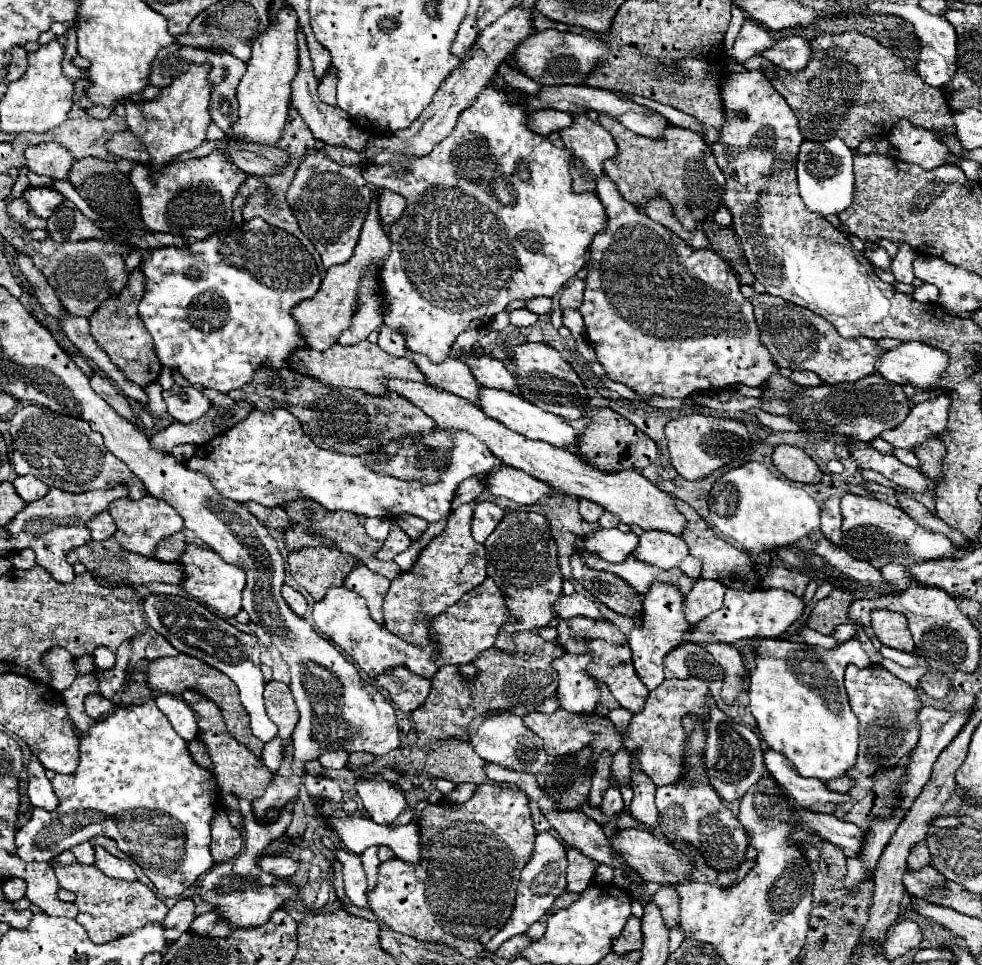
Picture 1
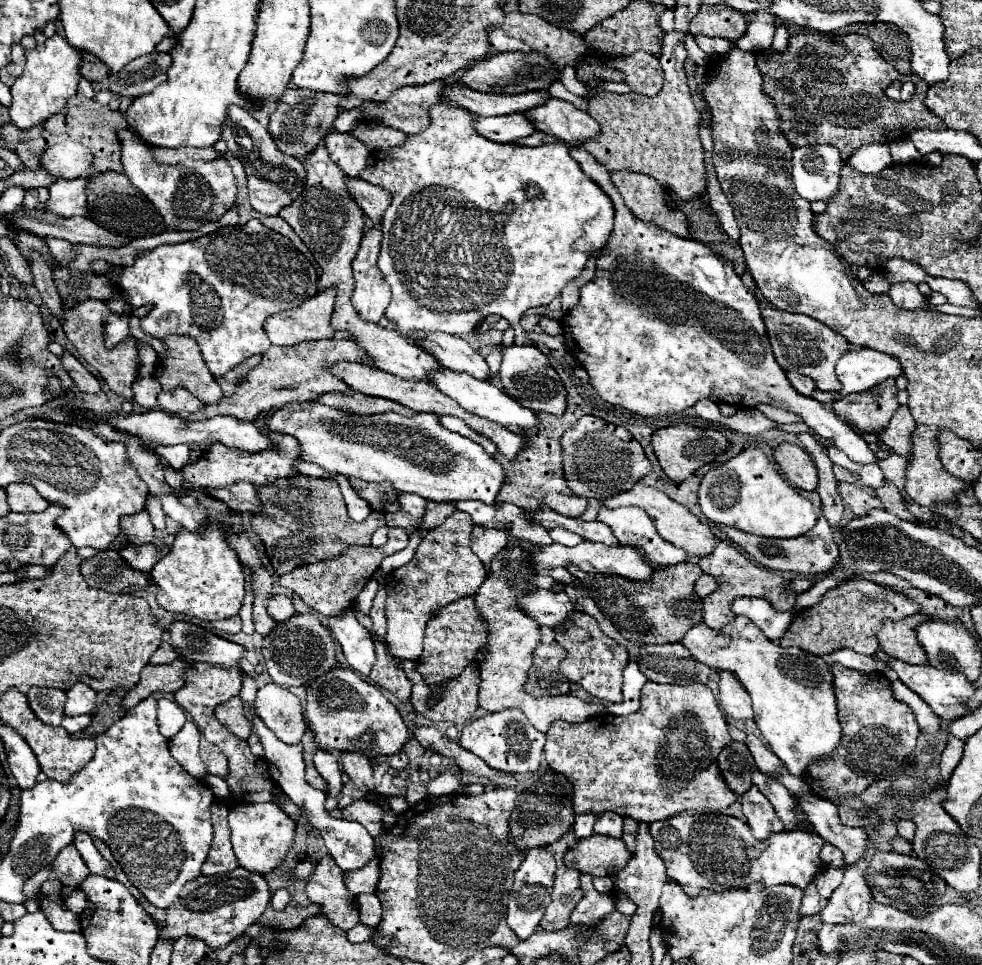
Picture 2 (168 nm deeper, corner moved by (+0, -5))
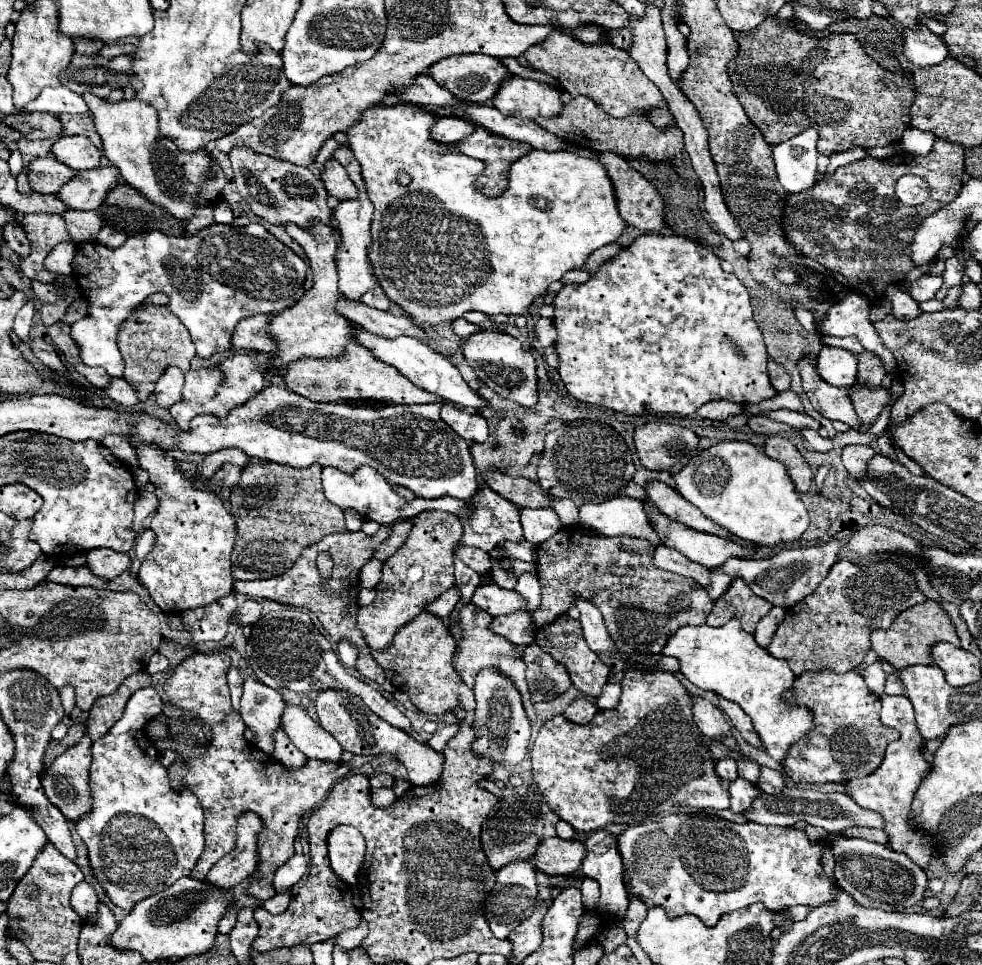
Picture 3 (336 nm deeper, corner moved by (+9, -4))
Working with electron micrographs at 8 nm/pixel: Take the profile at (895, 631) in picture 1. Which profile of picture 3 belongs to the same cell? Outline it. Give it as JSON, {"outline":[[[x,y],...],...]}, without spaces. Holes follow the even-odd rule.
{"outline":[[[929,599],[925,603],[919,603],[919,605],[903,611],[901,615],[897,615],[897,619],[891,623],[889,629],[875,629],[871,633],[873,651],[881,659],[891,663],[895,669],[903,669],[907,665],[931,665],[933,663],[931,647],[939,641],[959,645],[959,637],[953,629],[953,623],[951,623],[949,615],[933,599]]]}

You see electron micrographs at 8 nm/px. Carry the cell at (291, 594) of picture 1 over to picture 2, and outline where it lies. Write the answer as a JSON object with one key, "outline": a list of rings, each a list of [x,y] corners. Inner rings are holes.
{"outline":[[[272,596],[268,600],[266,610],[268,610],[268,616],[276,622],[282,622],[282,620],[288,620],[288,616],[294,616],[292,600],[286,596]]]}

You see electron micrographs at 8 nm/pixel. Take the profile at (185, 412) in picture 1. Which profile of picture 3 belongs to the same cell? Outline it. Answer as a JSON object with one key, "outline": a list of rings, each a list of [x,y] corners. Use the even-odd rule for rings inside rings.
{"outline":[[[169,367],[161,375],[159,383],[155,385],[153,397],[155,397],[155,401],[157,401],[159,407],[169,409],[171,405],[179,403],[179,399],[183,399],[181,389],[183,389],[183,373],[177,367]]]}

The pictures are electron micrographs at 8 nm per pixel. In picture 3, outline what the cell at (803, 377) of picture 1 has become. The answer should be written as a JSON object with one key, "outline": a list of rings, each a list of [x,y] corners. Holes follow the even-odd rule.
{"outline":[[[769,361],[769,377],[771,377],[771,385],[777,391],[787,391],[791,387],[791,377],[775,361]]]}

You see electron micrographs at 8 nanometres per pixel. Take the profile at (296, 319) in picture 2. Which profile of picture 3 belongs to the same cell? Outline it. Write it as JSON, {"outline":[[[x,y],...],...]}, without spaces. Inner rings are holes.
{"outline":[[[253,315],[253,317],[241,319],[233,333],[235,349],[251,349],[251,351],[263,351],[263,353],[275,351],[275,341],[267,331],[267,325],[271,323],[271,319],[273,315]]]}

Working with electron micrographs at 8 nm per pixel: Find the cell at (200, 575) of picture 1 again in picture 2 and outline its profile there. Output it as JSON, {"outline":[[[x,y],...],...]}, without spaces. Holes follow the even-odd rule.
{"outline":[[[208,520],[194,534],[180,528],[172,550],[162,556],[150,576],[156,584],[156,600],[168,612],[186,614],[200,620],[224,620],[238,614],[244,600],[244,574],[236,552],[228,546],[226,528],[218,520]]]}

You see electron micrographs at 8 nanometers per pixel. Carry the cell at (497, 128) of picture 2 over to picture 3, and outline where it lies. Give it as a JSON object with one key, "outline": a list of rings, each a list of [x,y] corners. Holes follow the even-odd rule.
{"outline":[[[445,115],[435,123],[433,137],[441,143],[453,145],[459,139],[467,139],[467,135],[471,135],[471,131],[475,131],[475,129],[477,127],[471,127],[471,123],[467,123],[467,119],[455,119],[455,115]]]}

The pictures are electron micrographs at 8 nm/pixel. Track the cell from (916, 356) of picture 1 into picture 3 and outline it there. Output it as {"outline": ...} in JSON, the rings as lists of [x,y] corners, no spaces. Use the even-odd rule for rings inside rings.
{"outline":[[[823,347],[817,355],[819,375],[835,387],[851,387],[857,379],[859,359],[855,353],[839,347]]]}

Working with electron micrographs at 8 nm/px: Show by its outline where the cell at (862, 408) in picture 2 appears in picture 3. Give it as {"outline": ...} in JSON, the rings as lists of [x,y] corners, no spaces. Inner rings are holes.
{"outline":[[[861,353],[859,355],[859,375],[857,375],[857,383],[861,387],[869,387],[869,389],[877,389],[881,387],[883,377],[887,375],[885,367],[881,365],[881,359],[871,355],[871,353]]]}

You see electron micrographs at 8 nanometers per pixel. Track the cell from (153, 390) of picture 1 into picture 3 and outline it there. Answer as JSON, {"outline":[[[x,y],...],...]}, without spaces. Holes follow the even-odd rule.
{"outline":[[[113,377],[111,385],[105,387],[105,393],[123,407],[133,407],[135,403],[139,403],[139,393],[123,377]]]}

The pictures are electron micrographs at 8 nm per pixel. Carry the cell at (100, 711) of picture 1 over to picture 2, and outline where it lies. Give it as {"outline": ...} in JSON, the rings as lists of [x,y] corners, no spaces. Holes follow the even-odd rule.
{"outline":[[[90,714],[74,716],[74,718],[70,718],[70,720],[64,720],[64,722],[62,722],[62,728],[64,728],[66,732],[70,732],[70,734],[76,734],[76,732],[82,732],[82,730],[90,724],[90,720],[92,720]]]}

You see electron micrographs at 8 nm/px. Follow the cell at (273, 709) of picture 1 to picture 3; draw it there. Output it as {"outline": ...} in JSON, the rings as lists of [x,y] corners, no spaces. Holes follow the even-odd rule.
{"outline":[[[245,679],[243,697],[241,697],[241,719],[247,729],[255,735],[255,745],[263,753],[273,753],[275,747],[275,731],[279,731],[279,719],[283,715],[285,699],[271,687]]]}

